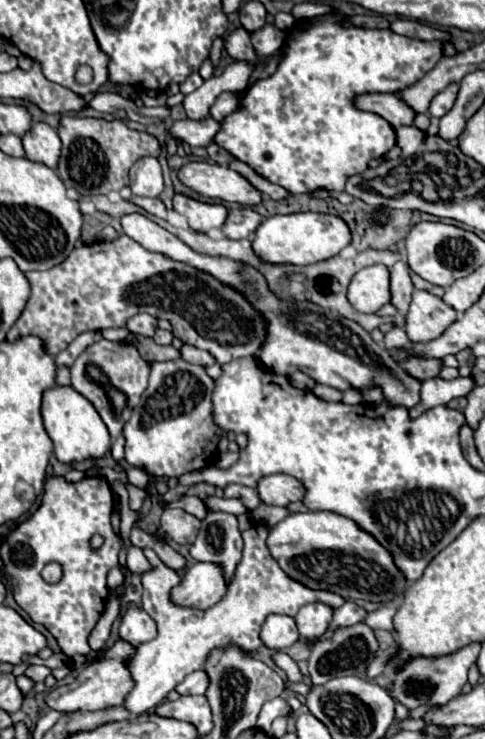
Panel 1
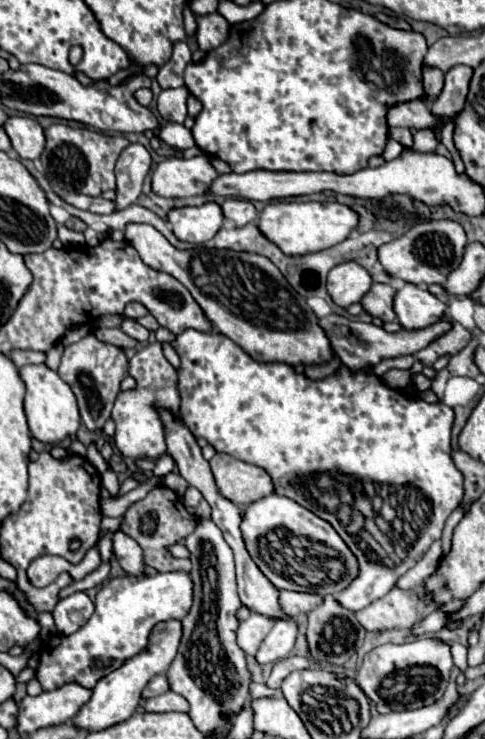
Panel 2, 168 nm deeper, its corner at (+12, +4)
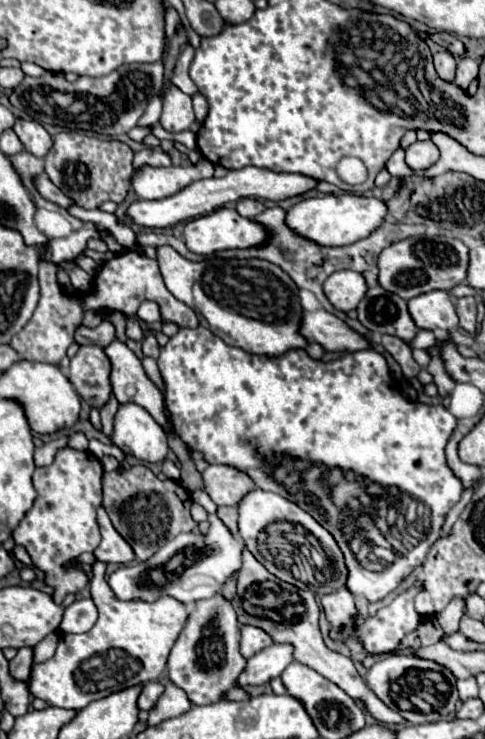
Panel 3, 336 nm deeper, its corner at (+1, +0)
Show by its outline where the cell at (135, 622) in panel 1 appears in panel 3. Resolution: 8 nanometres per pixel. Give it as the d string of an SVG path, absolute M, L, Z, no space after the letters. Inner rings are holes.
M99 562L93 564L91 598L99 610L97 624L85 634L63 634L55 656L43 664L35 664L31 670L31 694L43 698L49 706L83 710L89 702L105 698L119 688L159 678L167 666L167 656L189 618L185 604L171 596L161 596L155 602L115 600L115 594L99 570Z

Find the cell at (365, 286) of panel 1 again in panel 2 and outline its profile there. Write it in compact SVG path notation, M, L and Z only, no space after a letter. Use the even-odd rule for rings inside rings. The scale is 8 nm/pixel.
M344 262L344 264L334 266L328 272L326 290L334 304L348 308L350 304L360 302L360 296L368 292L370 284L372 284L372 278L368 270L360 268L360 264L356 262Z

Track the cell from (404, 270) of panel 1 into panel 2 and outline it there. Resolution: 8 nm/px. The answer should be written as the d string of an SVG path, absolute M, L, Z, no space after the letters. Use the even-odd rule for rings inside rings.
M372 284L370 290L362 296L360 304L370 316L380 318L382 322L394 322L396 320L396 314L392 310L394 294L396 290L390 284Z

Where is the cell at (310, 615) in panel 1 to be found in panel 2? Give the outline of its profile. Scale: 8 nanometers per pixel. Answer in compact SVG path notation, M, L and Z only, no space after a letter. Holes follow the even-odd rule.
M278 620L270 634L262 640L258 652L254 654L258 664L272 664L276 660L282 660L290 654L294 640L296 640L296 620Z

